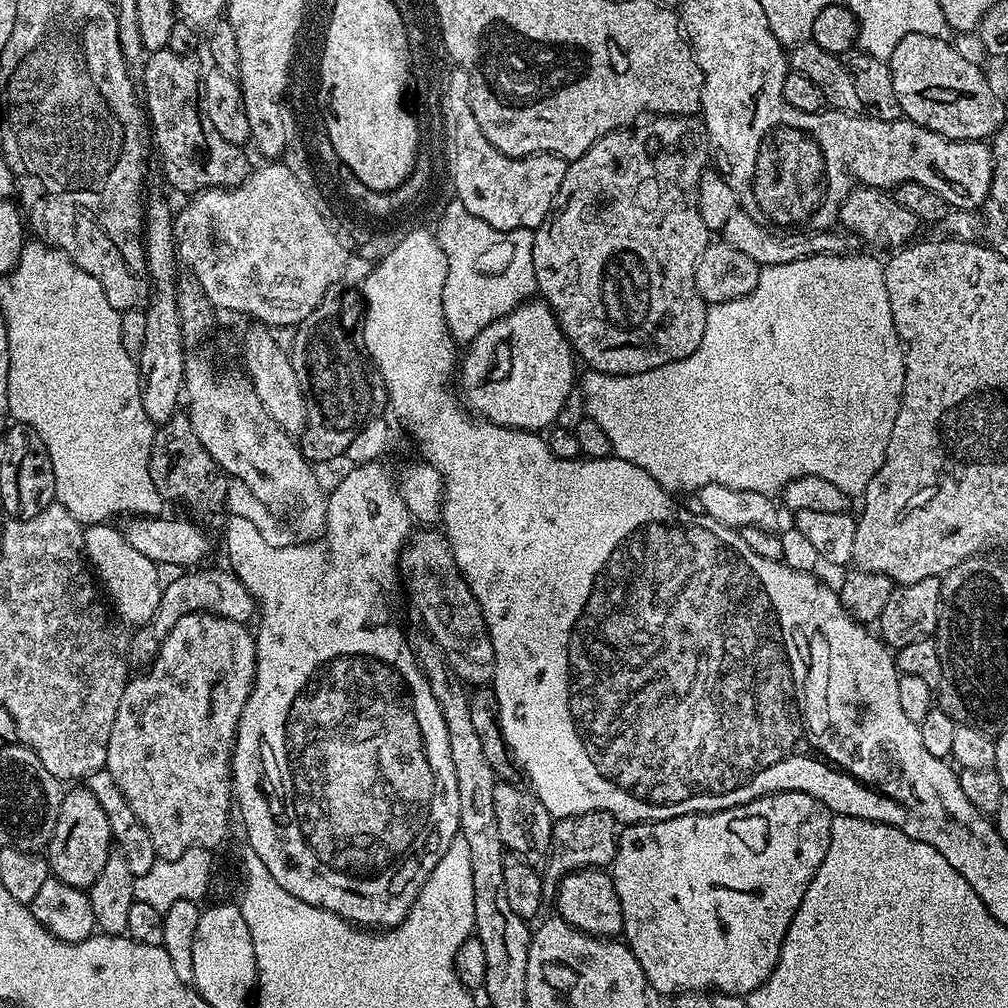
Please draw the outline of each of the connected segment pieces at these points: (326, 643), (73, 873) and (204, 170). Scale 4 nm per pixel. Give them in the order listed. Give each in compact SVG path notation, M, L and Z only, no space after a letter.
M375 460L369 464L357 464L347 469L349 472L341 478L336 484L333 492L327 493L328 513L324 519L324 530L319 538L313 539L311 542L296 542L300 544L284 544L281 548L275 548L274 545L268 544L266 537L260 533L260 528L252 520L247 520L244 516L232 516L224 524L224 546L228 550L227 567L235 572L236 577L242 582L242 586L246 586L246 590L250 590L250 594L256 600L258 605L258 621L260 620L260 629L255 629L254 639L256 642L256 676L252 679L252 692L246 698L246 706L240 715L240 721L236 727L236 739L232 749L232 791L234 793L234 804L240 808L240 816L244 819L244 832L248 835L247 847L254 854L258 854L258 858L262 858L266 870L270 870L270 878L274 878L274 882L278 882L278 886L282 886L282 890L286 890L286 894L294 894L294 898L302 898L302 902L306 902L310 906L318 906L322 910L330 910L334 914L338 914L343 920L350 924L357 925L365 930L387 930L395 928L397 924L401 924L406 918L406 914L410 910L410 906L416 901L416 895L422 890L422 886L426 882L426 878L434 870L434 866L438 866L438 858L442 858L442 854L446 854L446 850L454 842L454 838L460 831L460 819L458 818L458 778L454 778L454 762L450 759L450 740L446 734L446 720L442 718L442 710L438 706L438 702L434 698L434 694L428 685L428 679L425 678L424 672L420 669L420 664L416 661L416 654L410 640L404 637L404 632L398 625L392 621L392 616L388 613L388 595L396 588L396 583L402 580L398 571L400 566L400 554L407 544L410 533L414 528L414 521L406 502L402 502L400 497L400 489L397 481L388 473L388 468L384 462Z
M86 786L69 787L62 798L62 806L58 806L58 822L46 849L49 873L66 882L66 886L87 890L98 874L102 874L102 866L106 866L106 858L113 850L110 822L98 798L94 798Z
M166 46L157 48L160 49L144 61L142 92L146 97L150 132L155 147L156 144L160 147L165 178L178 191L187 194L202 192L205 188L237 188L250 171L248 156L241 145L226 142L226 138L214 130L210 118L204 116L202 85L206 80L205 69L200 69L195 55L174 54Z

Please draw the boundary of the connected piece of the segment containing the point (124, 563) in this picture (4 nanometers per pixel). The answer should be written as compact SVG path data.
M108 522L87 525L84 528L84 554L90 561L106 596L108 591L107 599L115 615L125 625L139 626L150 622L150 618L158 610L162 587L161 569L153 560L146 558L146 554L134 550L134 546L126 542L124 533L119 527L111 528L112 526Z

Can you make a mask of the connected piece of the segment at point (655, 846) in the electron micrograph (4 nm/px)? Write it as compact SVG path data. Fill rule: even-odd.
M774 792L770 796L760 796L756 800L721 812L695 812L689 816L675 816L669 820L650 820L627 825L619 833L616 841L616 856L610 865L610 875L614 882L614 890L618 894L618 902L622 906L623 943L628 945L634 958L638 958L638 966L642 966L642 974L648 979L649 989L653 993L670 992L669 994L711 990L747 997L755 988L761 988L778 962L786 930L790 930L790 922L798 906L818 866L822 866L826 850L830 850L830 826L833 815L825 804L818 802L818 798L810 798L810 794Z

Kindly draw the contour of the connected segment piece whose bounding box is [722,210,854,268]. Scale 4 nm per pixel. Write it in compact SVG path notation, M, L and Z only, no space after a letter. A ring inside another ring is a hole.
M737 210L730 214L722 233L723 243L734 246L742 254L754 258L754 262L765 268L782 266L786 262L801 260L807 256L842 256L853 251L854 240L851 235L840 230L825 230L814 232L811 230L796 230L791 234L781 234L771 227L754 222L750 214Z

